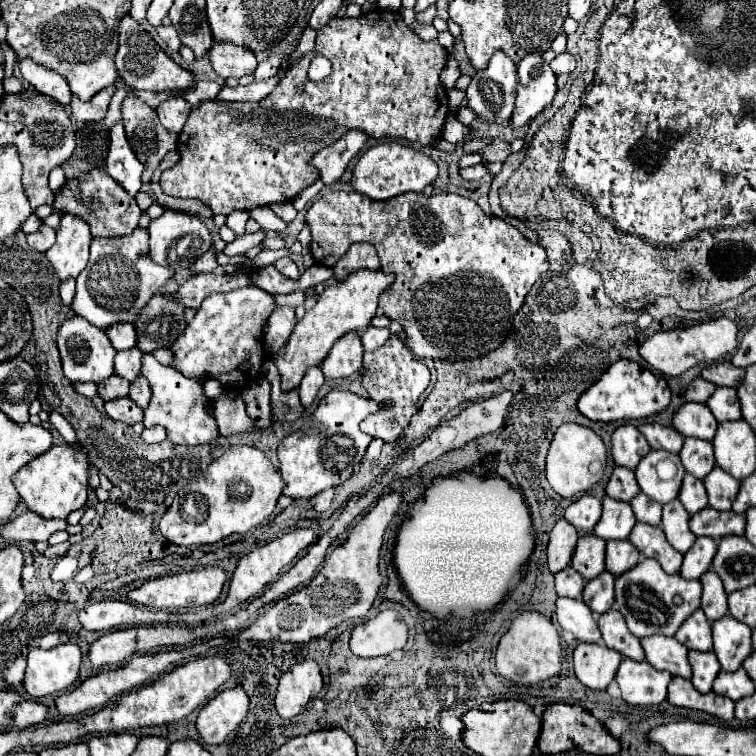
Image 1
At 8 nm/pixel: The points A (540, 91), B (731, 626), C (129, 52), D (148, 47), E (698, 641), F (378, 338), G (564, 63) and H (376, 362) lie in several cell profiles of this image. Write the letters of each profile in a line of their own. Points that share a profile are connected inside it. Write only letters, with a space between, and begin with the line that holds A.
A
B
C D
E
F
G
H

